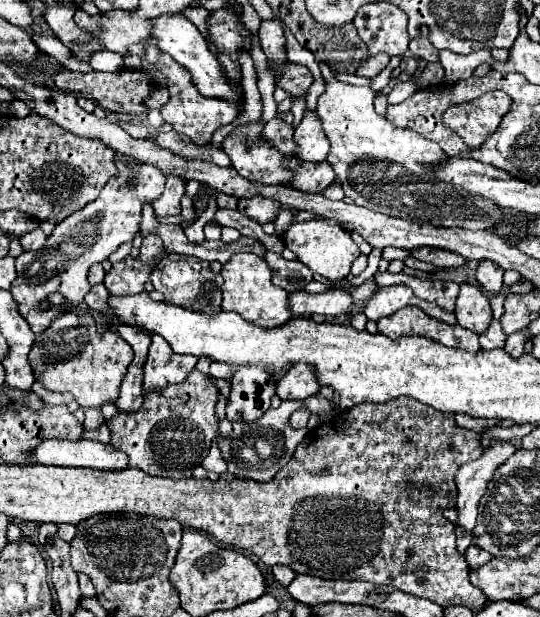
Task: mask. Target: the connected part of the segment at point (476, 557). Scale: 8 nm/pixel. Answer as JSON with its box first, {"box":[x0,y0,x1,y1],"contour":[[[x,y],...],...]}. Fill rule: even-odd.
{"box":[466,545,492,571],"contour":[[[470,545],[470,547],[466,549],[466,561],[468,561],[468,565],[470,565],[472,571],[480,569],[480,567],[486,565],[490,559],[492,559],[492,555],[490,555],[488,551],[476,547],[476,545]]]}

